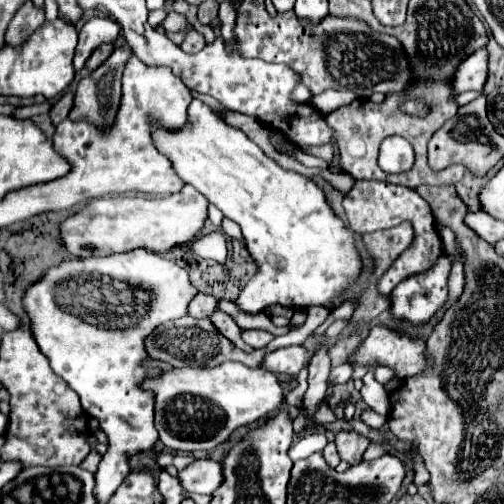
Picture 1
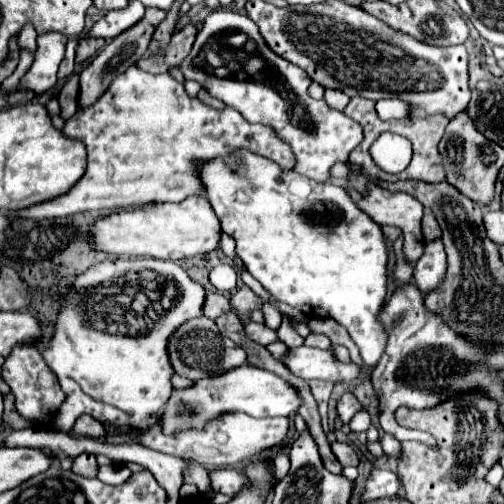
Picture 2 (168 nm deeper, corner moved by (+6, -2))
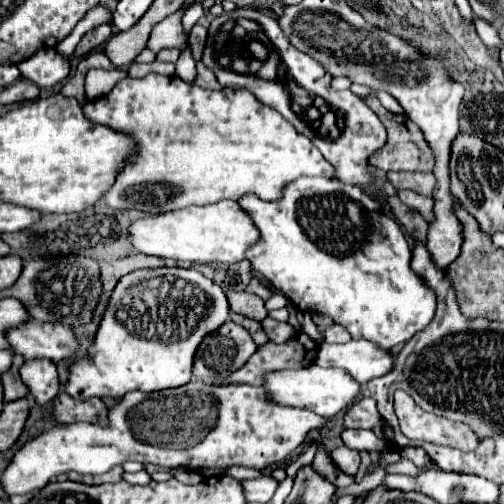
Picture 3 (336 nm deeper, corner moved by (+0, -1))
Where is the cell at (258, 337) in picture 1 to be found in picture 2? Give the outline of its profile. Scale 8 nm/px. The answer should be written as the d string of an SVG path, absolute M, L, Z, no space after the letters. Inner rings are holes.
M249 322L245 325L245 331L253 341L257 341L261 345L269 345L278 340L276 331L265 327L265 324Z

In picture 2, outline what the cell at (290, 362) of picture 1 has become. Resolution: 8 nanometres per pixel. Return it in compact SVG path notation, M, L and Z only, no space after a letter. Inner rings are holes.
M297 347L291 349L285 365L291 369L293 375L311 381L311 379L321 379L321 381L331 381L331 383L351 383L359 377L361 367L353 361L343 363L339 361L331 349L311 349L311 347Z

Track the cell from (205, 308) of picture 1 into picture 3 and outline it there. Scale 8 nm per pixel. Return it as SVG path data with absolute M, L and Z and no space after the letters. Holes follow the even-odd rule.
M227 292L227 300L229 300L231 312L243 314L243 316L247 316L251 320L261 322L267 316L265 302L259 296L255 296L255 294L249 294L249 292Z

